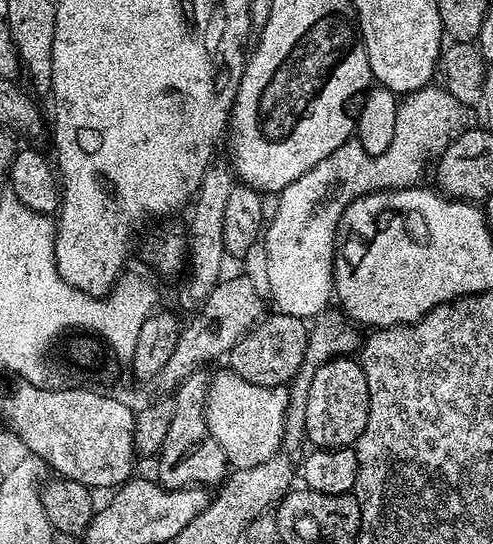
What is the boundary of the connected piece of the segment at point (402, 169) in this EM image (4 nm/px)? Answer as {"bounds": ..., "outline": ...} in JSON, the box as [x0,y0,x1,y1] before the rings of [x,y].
{"bounds":[261,87,472,321],"outline":[[[422,87],[402,96],[397,129],[393,129],[389,149],[380,155],[370,155],[361,149],[359,140],[352,137],[333,149],[325,161],[317,161],[309,173],[297,177],[293,185],[278,192],[279,204],[275,207],[275,216],[272,219],[270,216],[261,235],[263,263],[267,266],[266,294],[270,306],[272,303],[275,306],[272,308],[280,315],[304,321],[324,314],[333,303],[337,232],[343,211],[362,195],[418,184],[419,174],[427,159],[434,160],[442,155],[453,140],[466,133],[472,126],[471,115],[472,108],[459,103],[446,87]]]}

